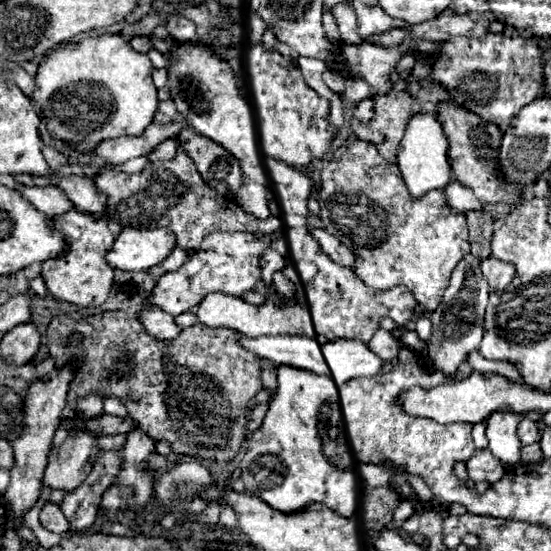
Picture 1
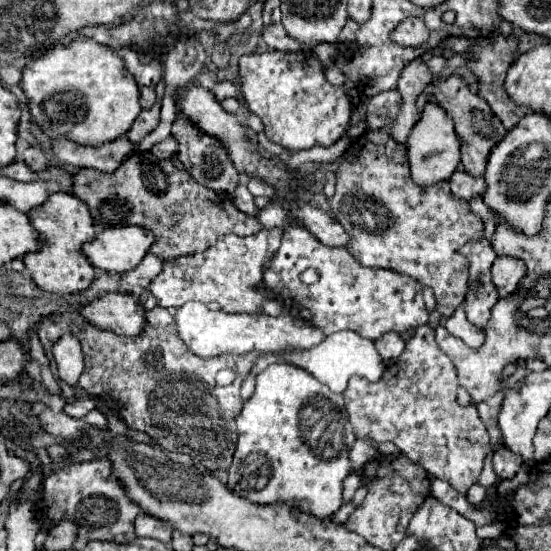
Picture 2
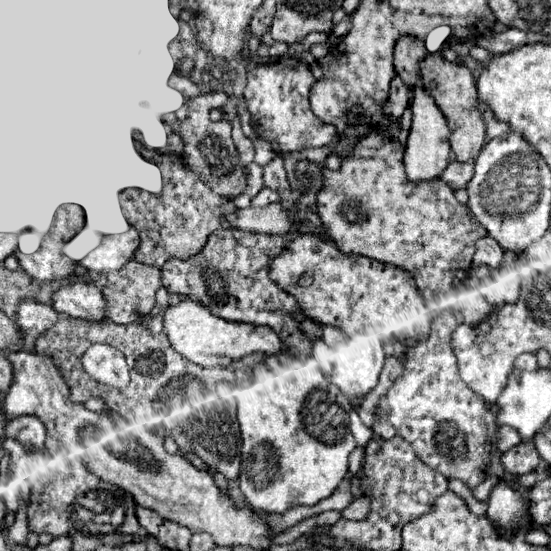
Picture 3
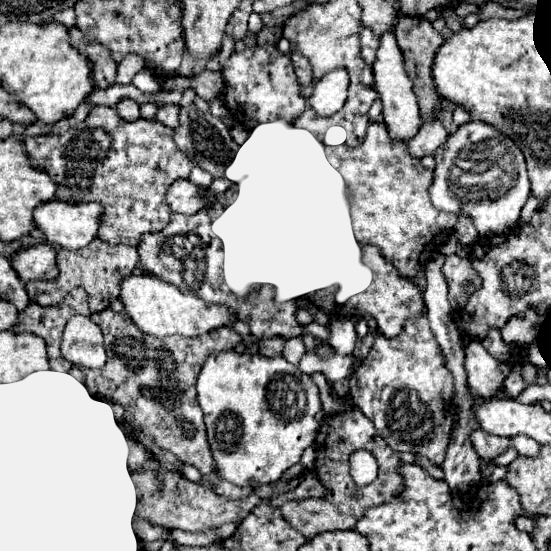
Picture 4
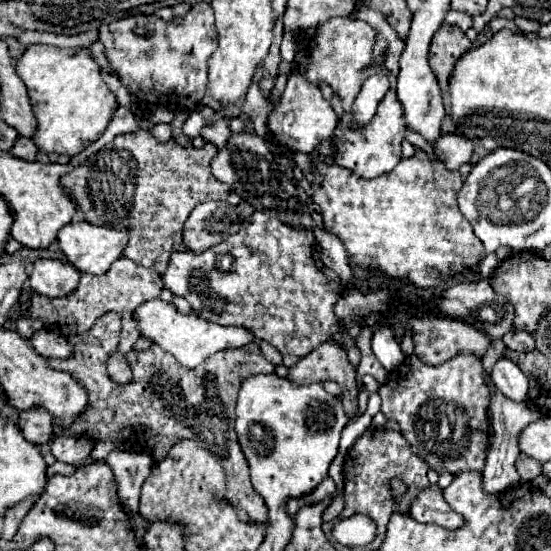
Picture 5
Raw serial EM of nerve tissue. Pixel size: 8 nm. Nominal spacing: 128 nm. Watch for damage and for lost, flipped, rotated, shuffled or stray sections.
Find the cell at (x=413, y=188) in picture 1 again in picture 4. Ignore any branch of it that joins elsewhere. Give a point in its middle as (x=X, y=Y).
(x=401, y=108)

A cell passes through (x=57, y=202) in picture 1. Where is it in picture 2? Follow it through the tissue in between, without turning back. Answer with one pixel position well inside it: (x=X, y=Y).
(x=23, y=197)

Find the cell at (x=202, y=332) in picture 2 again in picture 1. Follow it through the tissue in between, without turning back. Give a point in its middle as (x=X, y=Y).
(x=218, y=311)

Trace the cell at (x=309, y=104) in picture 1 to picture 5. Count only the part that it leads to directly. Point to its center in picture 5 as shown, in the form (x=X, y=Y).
(x=304, y=119)

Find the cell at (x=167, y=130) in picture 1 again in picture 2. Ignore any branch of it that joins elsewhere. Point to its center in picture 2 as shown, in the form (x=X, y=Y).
(x=107, y=158)

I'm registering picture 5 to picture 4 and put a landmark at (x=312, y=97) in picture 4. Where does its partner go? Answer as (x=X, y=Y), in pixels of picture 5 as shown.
(x=342, y=118)

